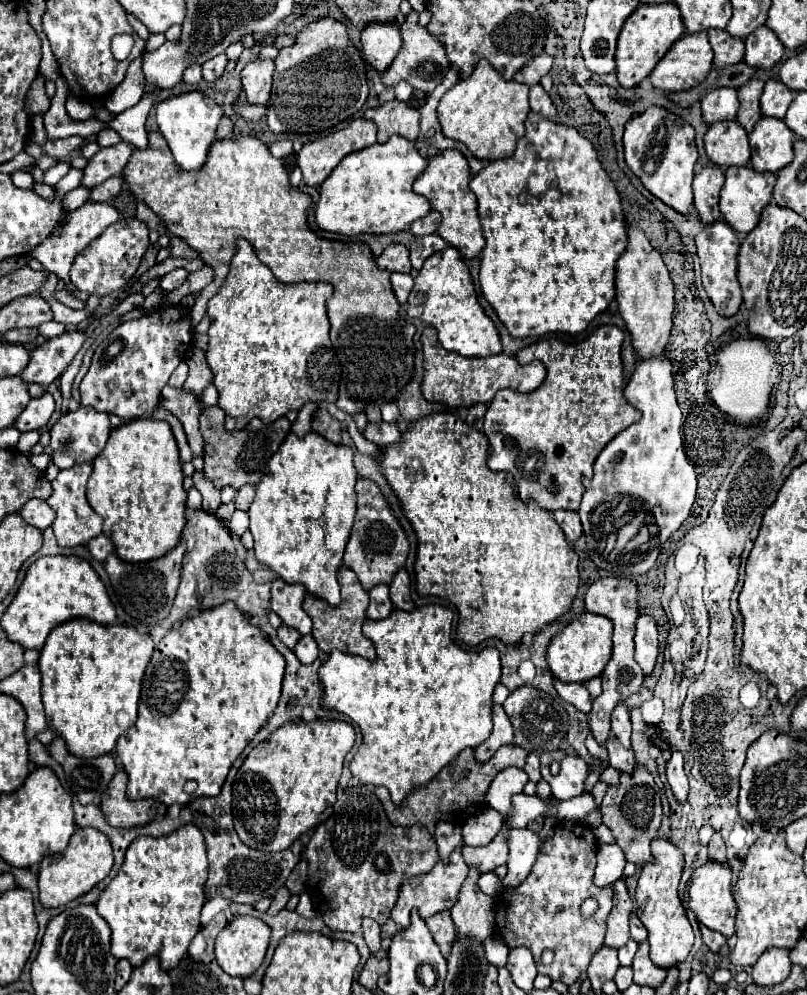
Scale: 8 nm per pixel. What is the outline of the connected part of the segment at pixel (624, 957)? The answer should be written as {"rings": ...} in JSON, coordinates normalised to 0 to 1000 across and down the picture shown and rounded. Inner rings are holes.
{"rings":[[[778,945],[773,951],[766,953],[766,965],[771,971],[781,971],[783,969],[783,963],[788,959],[788,953],[791,953],[791,947],[788,945]]]}

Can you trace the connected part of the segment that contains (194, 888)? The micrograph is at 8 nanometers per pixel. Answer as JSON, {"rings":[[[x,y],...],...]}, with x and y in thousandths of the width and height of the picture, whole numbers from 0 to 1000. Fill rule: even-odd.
{"rings":[[[230,828],[198,842],[169,842],[156,856],[151,874],[119,907],[121,919],[139,935],[136,955],[141,963],[156,963],[164,971],[173,971],[181,963],[196,961],[201,975],[218,973],[248,935],[248,915],[255,907],[255,880],[255,850],[243,828]]]}

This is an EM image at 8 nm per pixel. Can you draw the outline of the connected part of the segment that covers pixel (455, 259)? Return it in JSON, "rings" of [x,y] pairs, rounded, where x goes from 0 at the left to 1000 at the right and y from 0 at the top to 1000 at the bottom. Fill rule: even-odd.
{"rings":[[[553,247],[550,251],[528,259],[518,279],[513,281],[513,289],[503,306],[503,316],[508,320],[520,320],[540,330],[545,346],[558,354],[575,358],[612,358],[622,354],[615,328],[595,310],[582,273],[563,247]]]}

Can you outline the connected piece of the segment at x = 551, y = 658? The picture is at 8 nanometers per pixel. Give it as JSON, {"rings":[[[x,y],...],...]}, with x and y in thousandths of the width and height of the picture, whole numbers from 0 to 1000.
{"rings":[[[724,615],[719,621],[706,625],[696,635],[691,635],[682,643],[677,665],[682,669],[682,675],[696,685],[729,685],[746,677],[756,659],[758,659],[758,625],[748,619]]]}

